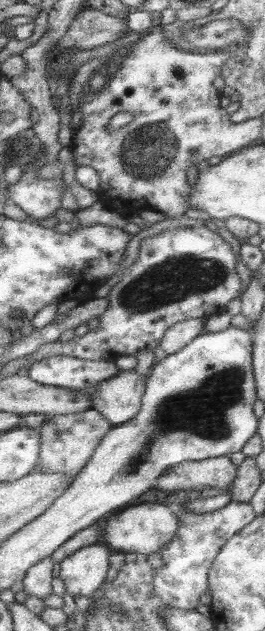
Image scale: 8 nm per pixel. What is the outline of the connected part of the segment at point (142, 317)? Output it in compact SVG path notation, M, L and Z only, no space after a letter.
M206 226L175 228L156 236L147 237L142 241L137 262L111 290L109 295L111 307L101 317L101 324L97 330L89 332L87 336L77 336L67 343L60 339L43 345L35 355L31 355L31 359L19 372L29 374L35 362L41 362L57 354L67 354L67 356L87 360L117 360L118 355L129 354L137 356L143 350L153 350L161 345L174 325L192 319L202 319L207 322L215 313L225 310L231 300L241 296L239 294L241 278L235 270L237 258L231 250L229 244L219 234L215 234L211 228Z

